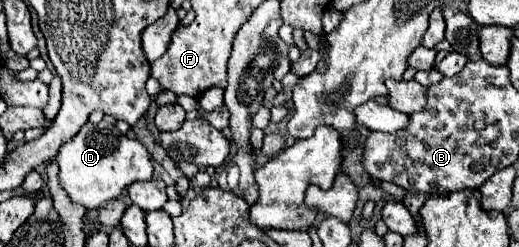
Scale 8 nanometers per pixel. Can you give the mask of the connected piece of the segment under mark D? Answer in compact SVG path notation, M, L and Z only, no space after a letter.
M87 122L69 142L65 142L57 154L61 186L67 190L75 204L83 204L87 210L101 208L107 202L119 198L119 194L137 180L149 180L153 174L153 162L147 148L139 140L131 140L109 126L107 122Z

